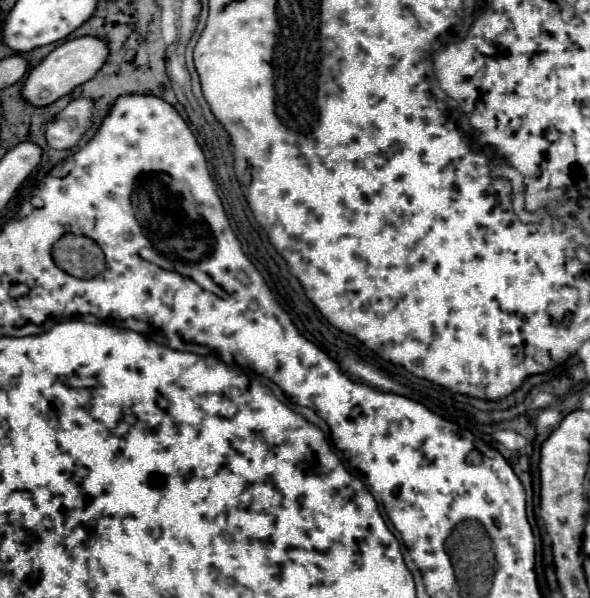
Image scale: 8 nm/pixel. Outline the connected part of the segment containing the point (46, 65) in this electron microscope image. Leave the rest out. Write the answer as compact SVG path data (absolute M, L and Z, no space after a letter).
M83 36L83 38L67 40L61 46L57 46L51 54L47 54L35 68L31 68L29 76L23 82L21 96L31 106L47 106L47 104L55 102L57 98L69 94L73 88L81 86L83 82L91 80L97 74L97 70L103 66L107 54L109 54L107 42L101 38Z

